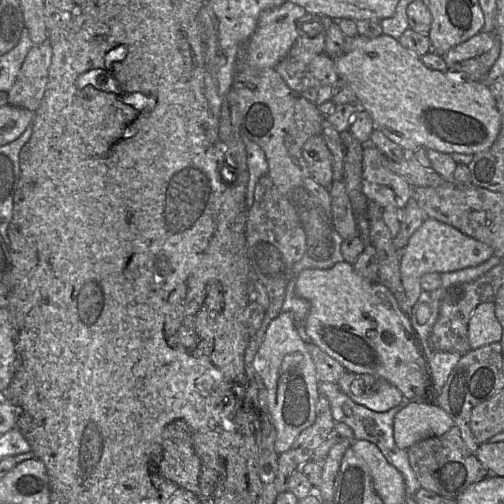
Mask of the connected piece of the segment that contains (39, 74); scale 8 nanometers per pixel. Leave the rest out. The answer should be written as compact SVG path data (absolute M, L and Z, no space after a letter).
M48 41L30 49L13 86L7 92L8 104L33 113L37 110L46 90L51 59L52 48Z

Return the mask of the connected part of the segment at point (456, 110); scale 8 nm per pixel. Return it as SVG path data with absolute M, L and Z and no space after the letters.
M381 34L375 38L368 38L361 35L347 37L342 52L334 57L334 65L339 78L342 78L351 86L357 96L358 108L367 111L372 117L375 128L382 131L390 140L400 145L407 153L412 153L418 148L434 149L443 153L452 154L453 152L462 154L477 154L488 150L495 142L501 129L501 115L496 107L496 102L489 85L481 80L467 80L452 78L449 71L442 72L432 70L425 66L420 57L401 45L398 39Z

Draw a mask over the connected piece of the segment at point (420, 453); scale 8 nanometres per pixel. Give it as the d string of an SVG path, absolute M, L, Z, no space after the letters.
M456 425L441 436L429 437L413 444L407 451L410 466L421 487L443 497L455 499L489 474L488 469L467 447Z

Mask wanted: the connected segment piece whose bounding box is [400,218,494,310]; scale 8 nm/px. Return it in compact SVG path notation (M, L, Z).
M427 218L409 238L405 248L400 253L401 281L412 308L417 303L421 292L421 277L427 273L452 272L479 265L494 255L494 250L487 244L480 242L460 232L451 225L434 218Z

